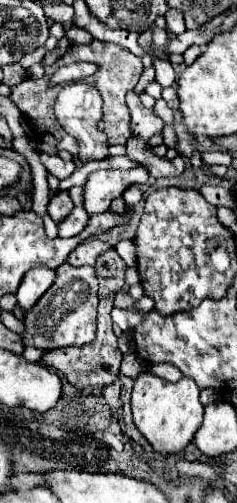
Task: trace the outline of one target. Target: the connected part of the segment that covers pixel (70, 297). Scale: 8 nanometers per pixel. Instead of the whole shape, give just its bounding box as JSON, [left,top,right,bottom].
[24,264,98,348]

